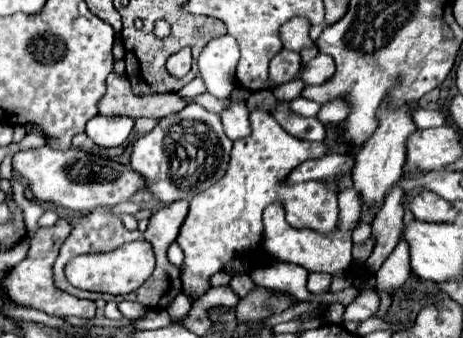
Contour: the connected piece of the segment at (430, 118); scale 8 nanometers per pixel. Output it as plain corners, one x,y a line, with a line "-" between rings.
418,109
413,112
412,117
416,127
419,129
428,129
428,127
440,127
440,125
444,125
444,115
438,113
438,111

